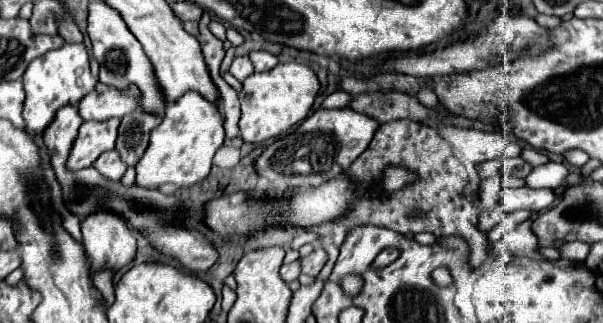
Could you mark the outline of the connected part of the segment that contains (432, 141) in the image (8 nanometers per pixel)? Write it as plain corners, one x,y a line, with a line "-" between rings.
391,121
379,125
375,131
369,147
357,157
357,161
351,165
347,171
353,181
359,185
367,187
377,179
377,175
383,171
387,163
399,163
405,165
413,171
419,171
419,183
405,187
401,193
395,197
385,197
385,199
363,199
353,211
337,221
325,223
315,227
321,235
321,245
327,251
327,263
318,274
317,279
326,281
333,269
333,263
337,261
339,247
345,241
347,233
351,227
359,225
377,225
377,227
387,227
393,231
403,233
419,233
419,231
429,231
437,237
441,235
461,235
467,239
471,247
471,263
479,267
482,263
493,262
490,256
490,249
493,243
489,243
487,233
479,229
479,207
471,199
465,197
471,181
467,177
466,161
461,161
455,157
453,147
429,125
415,123
415,121

